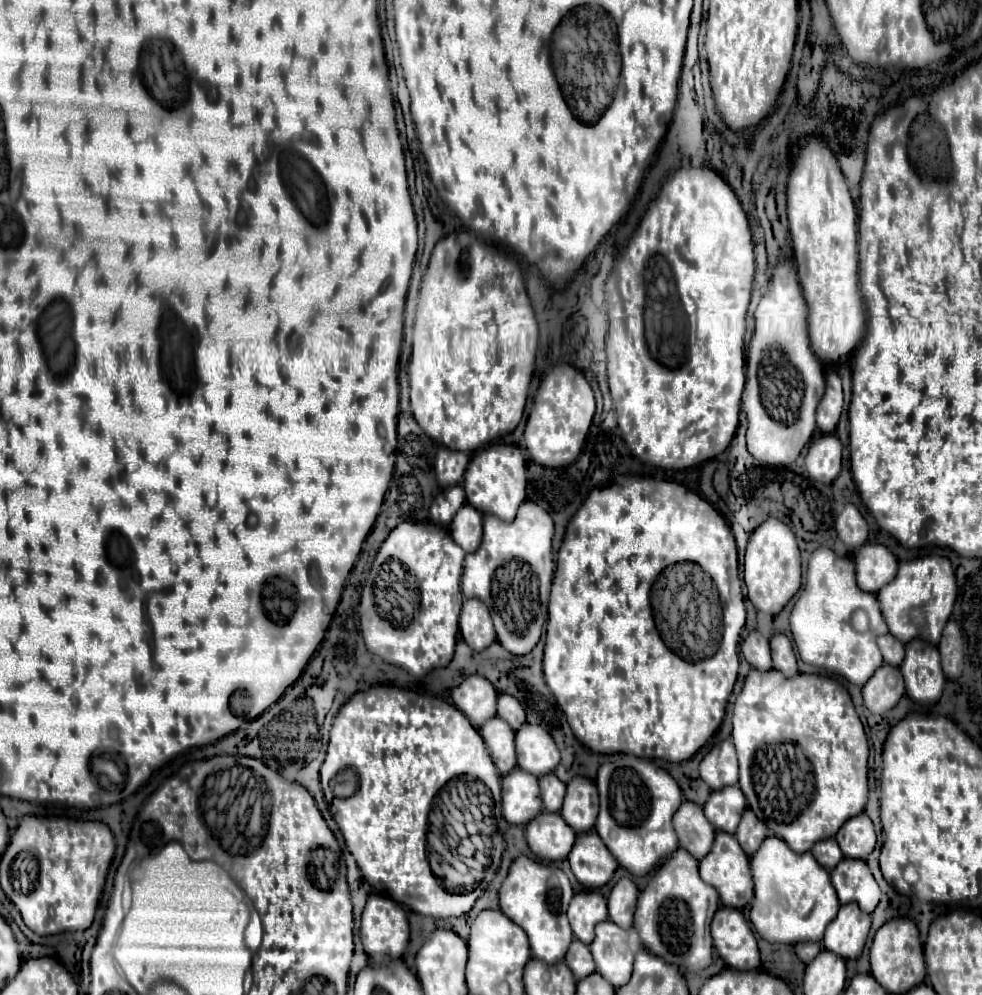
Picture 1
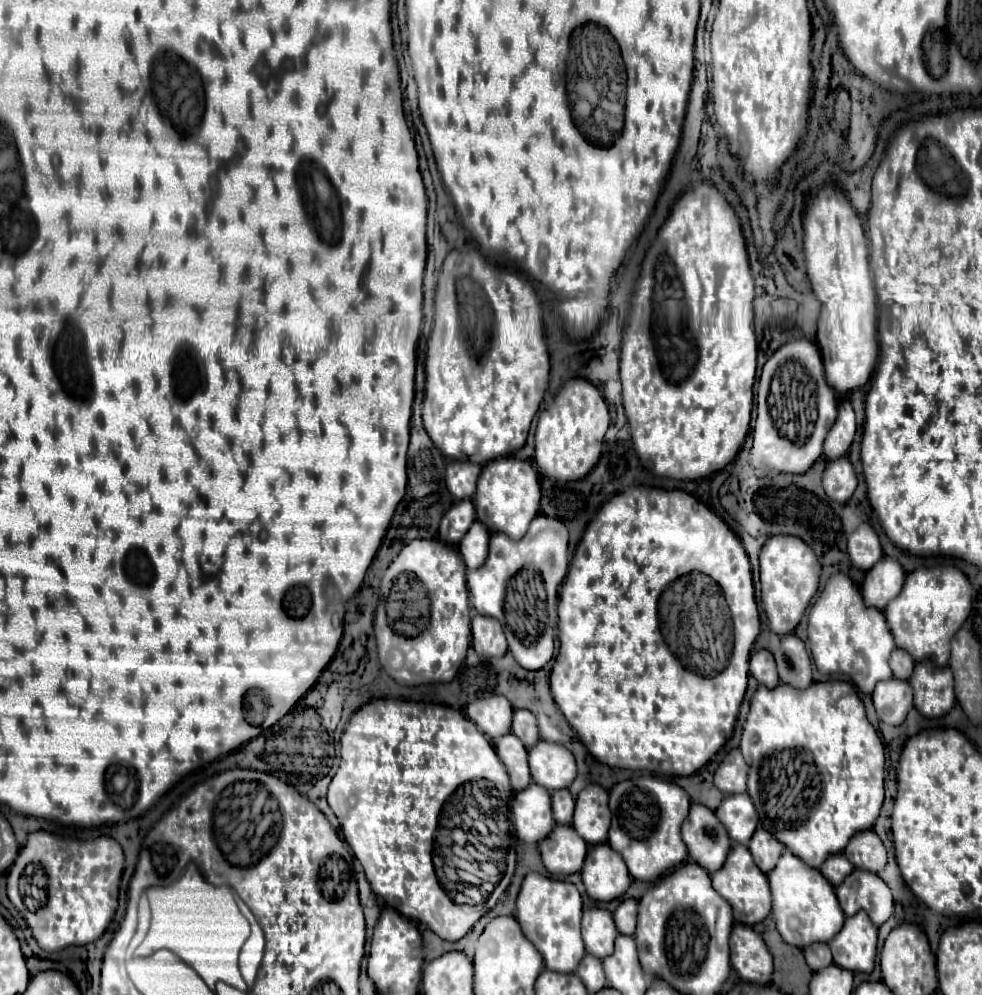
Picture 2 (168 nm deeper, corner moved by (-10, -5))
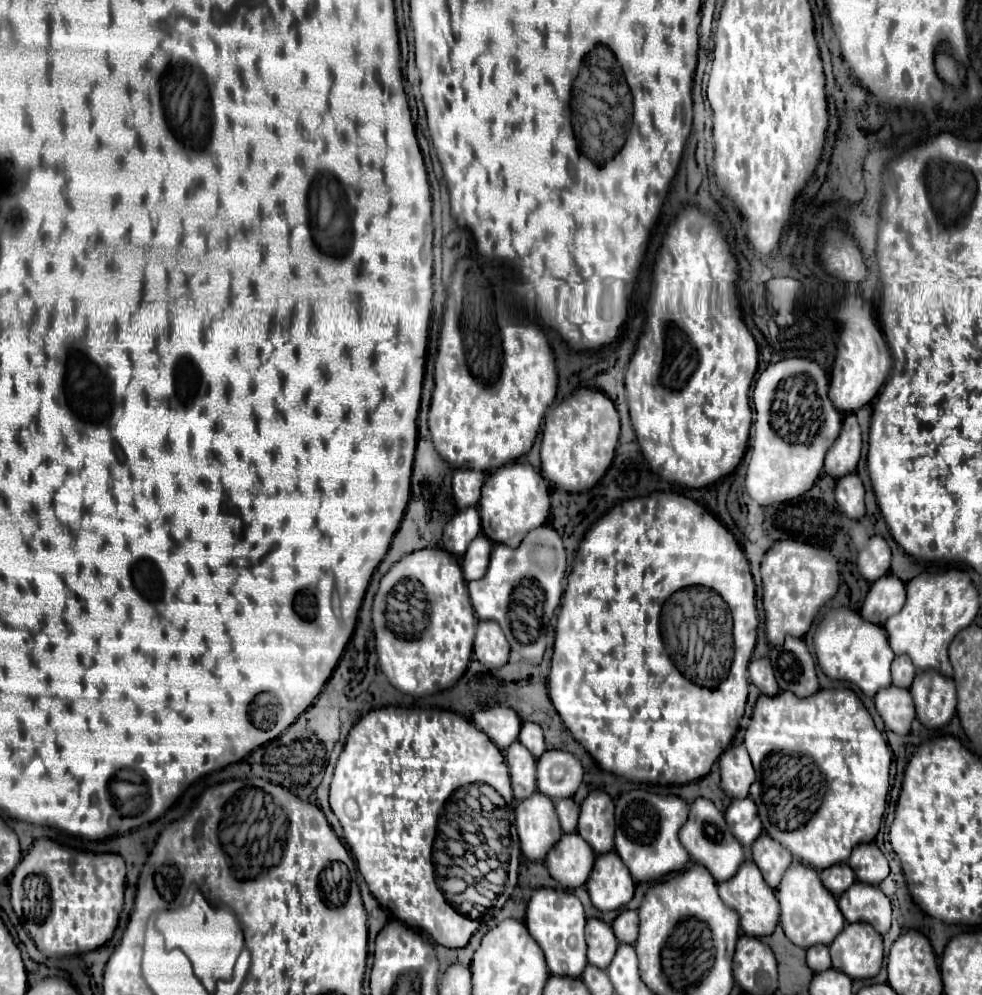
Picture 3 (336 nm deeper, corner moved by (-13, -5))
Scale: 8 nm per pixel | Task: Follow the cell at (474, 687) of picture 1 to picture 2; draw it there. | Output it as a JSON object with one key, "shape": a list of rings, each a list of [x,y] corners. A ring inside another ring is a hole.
{"shape":[[[489,696],[489,698],[473,700],[467,706],[465,714],[491,740],[511,732],[513,708],[511,708],[511,704],[509,704],[509,700],[505,696]]]}

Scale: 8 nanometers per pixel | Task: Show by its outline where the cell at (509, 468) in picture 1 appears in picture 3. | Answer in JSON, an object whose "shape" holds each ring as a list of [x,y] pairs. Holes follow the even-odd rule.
{"shape":[[[510,462],[486,476],[478,510],[482,518],[482,530],[492,542],[518,548],[526,532],[542,526],[550,514],[548,482],[528,462]]]}

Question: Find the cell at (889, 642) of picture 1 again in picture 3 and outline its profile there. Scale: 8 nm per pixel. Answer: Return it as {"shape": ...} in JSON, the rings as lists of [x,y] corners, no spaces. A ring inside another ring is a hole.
{"shape":[[[906,654],[894,658],[894,662],[892,662],[892,684],[894,686],[910,688],[910,682],[914,680],[914,674],[916,674],[916,668]]]}

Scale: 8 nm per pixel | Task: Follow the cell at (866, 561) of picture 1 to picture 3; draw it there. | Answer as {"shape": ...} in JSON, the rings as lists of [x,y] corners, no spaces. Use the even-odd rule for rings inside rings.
{"shape":[[[886,574],[886,578],[878,578],[878,582],[872,582],[860,614],[868,622],[884,624],[886,618],[890,618],[904,606],[904,600],[904,582],[894,574]]]}

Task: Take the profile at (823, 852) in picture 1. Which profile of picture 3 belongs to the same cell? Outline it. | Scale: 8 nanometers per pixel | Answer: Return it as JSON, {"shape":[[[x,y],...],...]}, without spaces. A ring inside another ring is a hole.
{"shape":[[[834,864],[834,866],[826,868],[826,870],[822,870],[822,872],[820,872],[820,878],[822,878],[824,886],[826,886],[834,896],[838,896],[838,894],[842,894],[844,890],[848,890],[848,888],[852,886],[852,882],[856,880],[856,878],[854,878],[854,872],[850,870],[848,864]]]}

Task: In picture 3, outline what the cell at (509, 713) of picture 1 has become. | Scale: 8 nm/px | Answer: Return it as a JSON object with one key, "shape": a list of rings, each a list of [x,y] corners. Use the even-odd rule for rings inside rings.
{"shape":[[[524,722],[522,724],[518,740],[534,754],[534,758],[540,758],[544,754],[544,750],[546,750],[542,728],[538,724],[534,724],[534,722]]]}

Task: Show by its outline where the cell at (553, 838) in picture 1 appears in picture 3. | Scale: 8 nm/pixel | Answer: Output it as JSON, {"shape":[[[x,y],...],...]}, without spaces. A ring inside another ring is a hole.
{"shape":[[[570,832],[562,834],[562,838],[552,846],[544,864],[550,876],[564,888],[578,888],[586,882],[594,858],[594,850],[590,850],[578,832]]]}

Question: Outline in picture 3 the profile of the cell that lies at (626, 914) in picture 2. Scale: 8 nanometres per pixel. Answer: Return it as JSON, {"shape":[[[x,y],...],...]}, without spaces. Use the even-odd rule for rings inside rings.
{"shape":[[[624,910],[618,914],[618,918],[612,922],[614,934],[618,942],[634,944],[638,938],[638,912],[636,910]]]}

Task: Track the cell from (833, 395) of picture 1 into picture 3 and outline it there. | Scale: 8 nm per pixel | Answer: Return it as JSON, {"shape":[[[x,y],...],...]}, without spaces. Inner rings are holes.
{"shape":[[[848,412],[842,422],[842,432],[830,446],[824,462],[824,472],[832,478],[840,478],[842,474],[850,474],[850,470],[856,470],[858,458],[860,458],[862,438],[860,438],[860,426],[856,422],[856,416]]]}

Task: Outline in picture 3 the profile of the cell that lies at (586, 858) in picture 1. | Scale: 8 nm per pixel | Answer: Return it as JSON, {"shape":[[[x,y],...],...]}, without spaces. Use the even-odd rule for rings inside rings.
{"shape":[[[614,850],[596,856],[586,888],[592,904],[602,912],[622,908],[634,896],[634,880]]]}

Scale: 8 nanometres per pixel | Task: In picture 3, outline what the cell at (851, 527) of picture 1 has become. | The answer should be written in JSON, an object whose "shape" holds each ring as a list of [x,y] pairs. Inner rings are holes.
{"shape":[[[872,536],[858,554],[858,572],[874,582],[890,572],[890,548],[882,536]]]}

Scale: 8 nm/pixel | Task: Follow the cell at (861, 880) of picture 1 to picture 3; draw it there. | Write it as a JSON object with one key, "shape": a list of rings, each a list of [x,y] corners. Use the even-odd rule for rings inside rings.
{"shape":[[[854,882],[846,894],[838,896],[838,906],[848,922],[870,922],[880,934],[886,934],[890,928],[892,904],[888,896],[874,884]]]}

